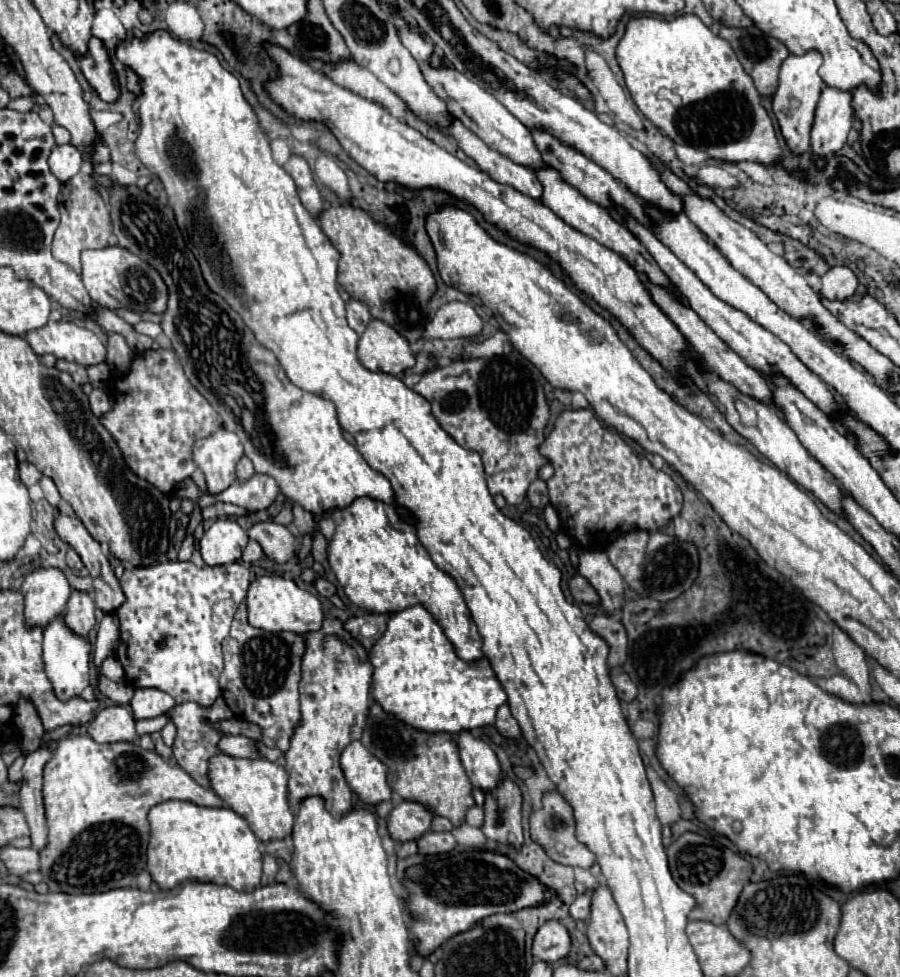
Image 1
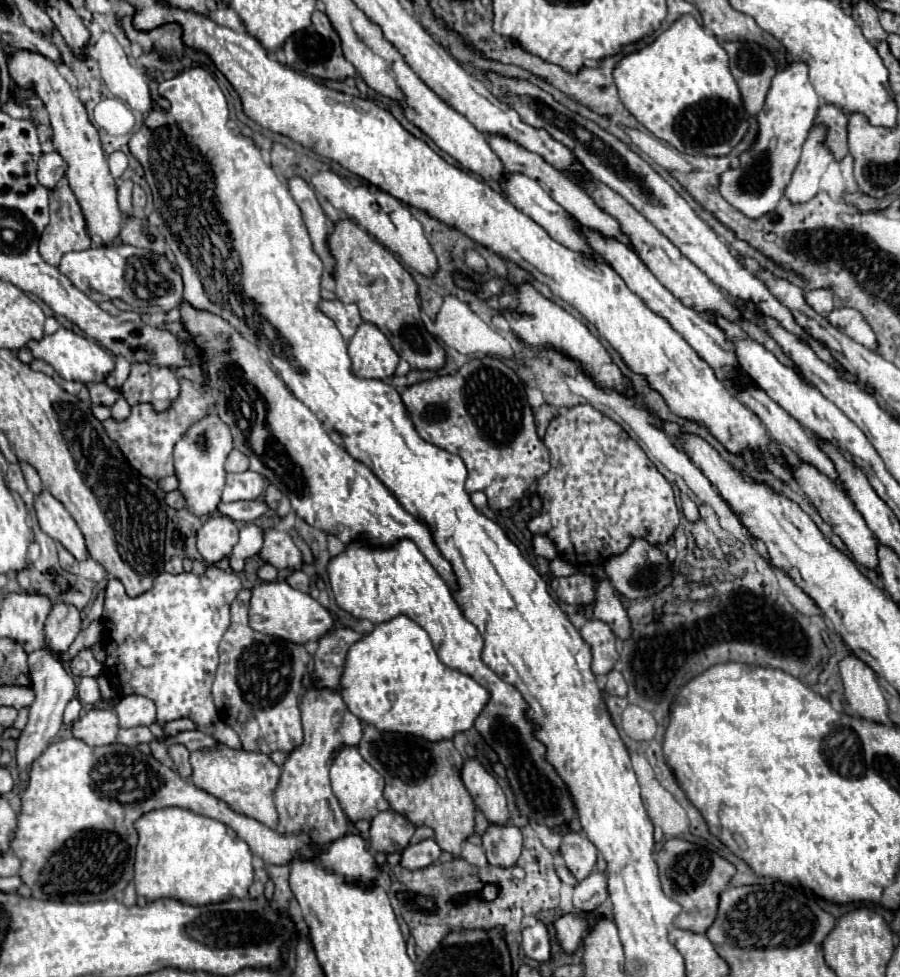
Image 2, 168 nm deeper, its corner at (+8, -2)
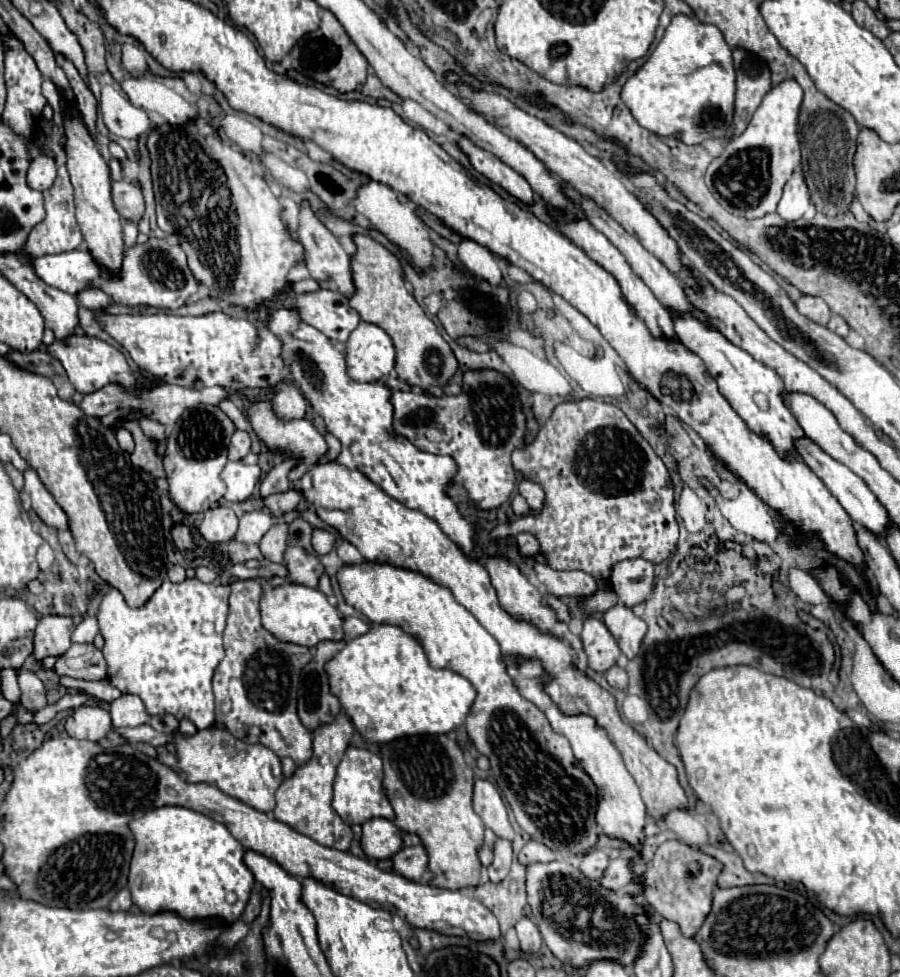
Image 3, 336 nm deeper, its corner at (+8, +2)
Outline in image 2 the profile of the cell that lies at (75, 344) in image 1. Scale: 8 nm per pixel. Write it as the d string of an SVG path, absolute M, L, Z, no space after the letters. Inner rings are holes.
M60 327L52 335L44 335L40 341L34 341L34 339L28 341L28 349L32 351L32 355L36 359L44 359L46 363L50 363L64 379L74 379L80 383L102 381L114 369L112 355L106 353L106 349L102 349L96 341L90 341L82 335L76 335L74 331L64 329L64 327Z

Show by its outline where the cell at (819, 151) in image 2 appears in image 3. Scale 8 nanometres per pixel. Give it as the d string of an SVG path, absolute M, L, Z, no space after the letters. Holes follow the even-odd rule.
M794 171L792 179L784 185L784 193L782 193L782 199L780 199L776 211L784 221L792 223L792 221L798 221L800 217L804 217L808 207L812 207L812 203L810 203L806 183L802 181L802 171Z

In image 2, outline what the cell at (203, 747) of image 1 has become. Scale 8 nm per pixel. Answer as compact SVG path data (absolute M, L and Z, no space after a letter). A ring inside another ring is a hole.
M174 743L174 745L168 747L168 753L170 753L170 757L172 757L172 761L174 761L176 769L178 769L178 775L184 777L184 779L188 779L188 777L192 775L192 767L190 767L190 751L188 751L184 745Z

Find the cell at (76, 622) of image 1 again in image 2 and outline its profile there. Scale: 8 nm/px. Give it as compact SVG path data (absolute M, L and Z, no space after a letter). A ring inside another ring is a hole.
M56 603L46 619L46 645L54 649L54 653L68 651L72 641L78 637L82 627L82 615L74 605Z

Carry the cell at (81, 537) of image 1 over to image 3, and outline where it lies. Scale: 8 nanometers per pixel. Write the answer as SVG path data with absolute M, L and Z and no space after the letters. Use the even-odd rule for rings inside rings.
M32 467L24 469L24 491L32 499L32 509L36 515L54 529L68 529L68 517L62 511L62 507L54 501L54 497L46 491L42 481L38 479L36 471Z

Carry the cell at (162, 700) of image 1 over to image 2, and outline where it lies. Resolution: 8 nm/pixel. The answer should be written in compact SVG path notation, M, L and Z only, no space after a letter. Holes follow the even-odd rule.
M126 695L116 705L120 727L152 725L156 721L156 705L152 699L142 695Z

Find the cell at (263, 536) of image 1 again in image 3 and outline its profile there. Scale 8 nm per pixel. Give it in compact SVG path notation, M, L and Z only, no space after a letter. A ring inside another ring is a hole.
M288 547L284 557L286 557L286 569L290 581L312 589L318 587L318 579L324 573L324 565L320 563L318 557L306 553L302 547Z

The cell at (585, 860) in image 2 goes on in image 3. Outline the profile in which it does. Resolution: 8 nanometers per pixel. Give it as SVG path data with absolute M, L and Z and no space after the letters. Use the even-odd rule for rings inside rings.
M592 849L590 853L580 857L580 869L590 879L600 879L610 863L610 857L602 849Z

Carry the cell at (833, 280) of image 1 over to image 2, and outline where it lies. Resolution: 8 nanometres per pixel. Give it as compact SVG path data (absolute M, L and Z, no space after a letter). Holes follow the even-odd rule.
M812 289L806 293L806 301L816 313L826 317L834 309L834 291L832 289Z

